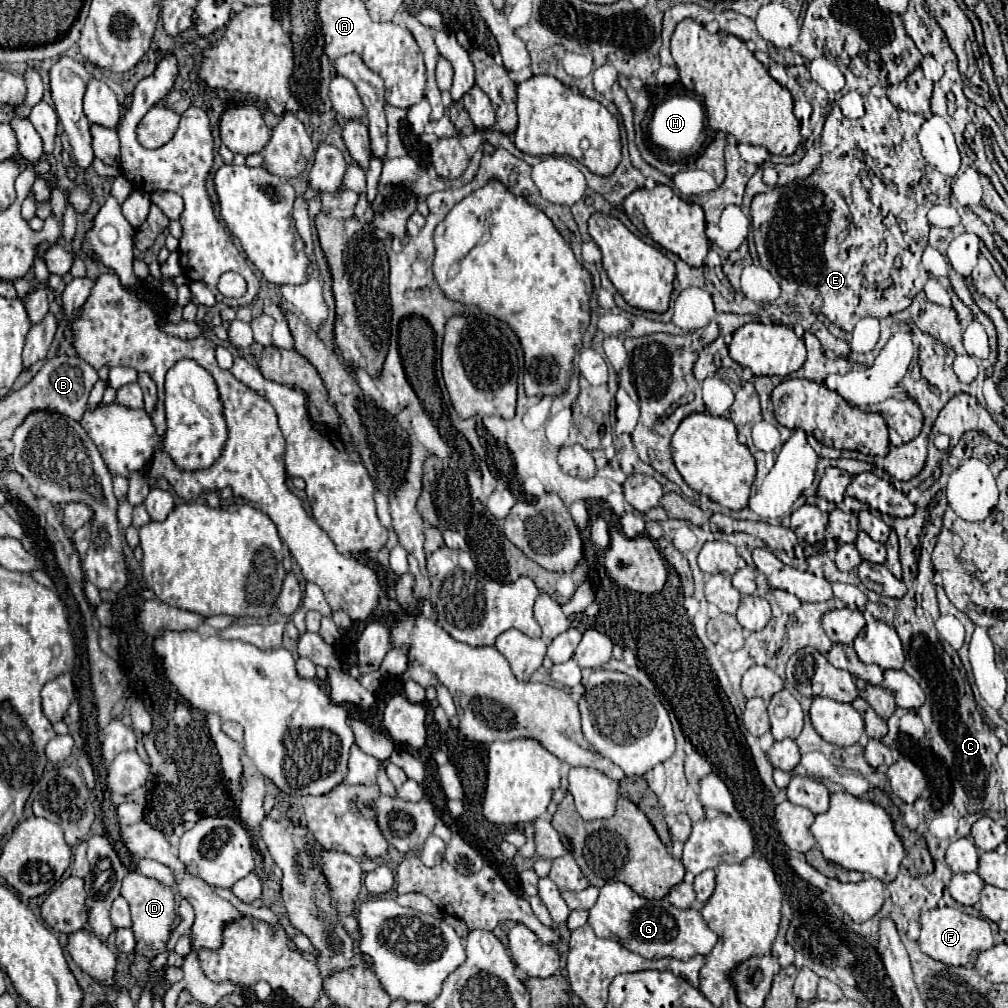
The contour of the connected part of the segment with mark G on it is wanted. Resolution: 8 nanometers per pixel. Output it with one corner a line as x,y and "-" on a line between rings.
611,882
599,888
599,898
595,906
589,910
587,924
599,938
613,936
623,946
627,946
629,952
635,952
647,960
659,960
659,958
689,960
695,954
705,956
717,942
715,932
711,932
707,924
703,924
703,918
699,916
697,908
679,910
673,904
667,904
667,898
663,898
661,902
641,898
623,882

